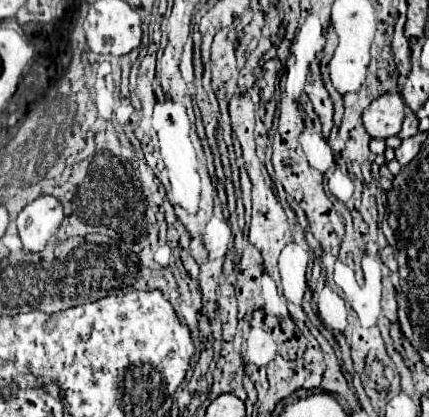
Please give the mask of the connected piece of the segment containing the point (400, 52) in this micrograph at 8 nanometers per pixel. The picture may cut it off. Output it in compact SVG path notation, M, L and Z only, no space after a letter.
M399 16L395 22L395 34L393 34L393 56L395 56L395 64L401 76L409 76L411 70L411 48L409 48L409 40L403 34L403 26L405 26L405 16Z

